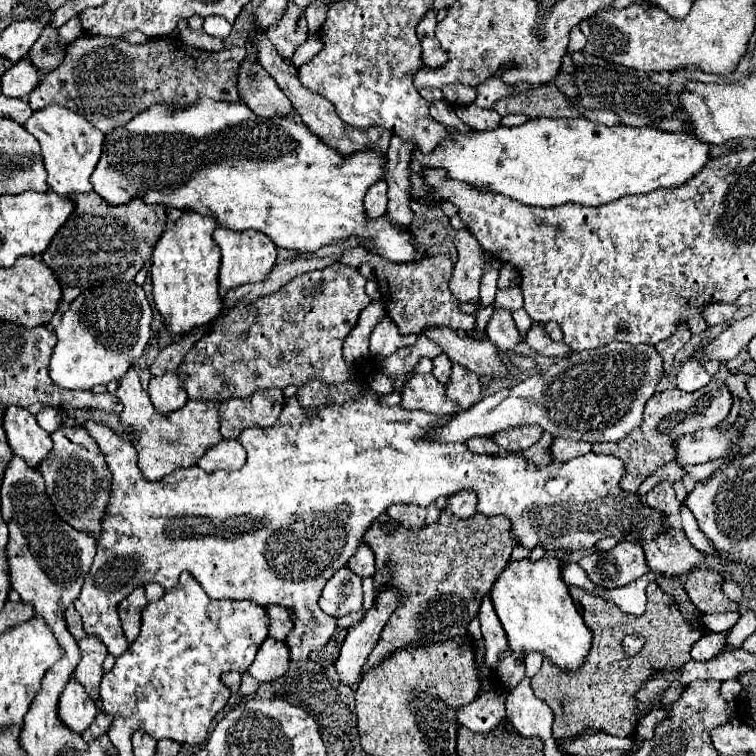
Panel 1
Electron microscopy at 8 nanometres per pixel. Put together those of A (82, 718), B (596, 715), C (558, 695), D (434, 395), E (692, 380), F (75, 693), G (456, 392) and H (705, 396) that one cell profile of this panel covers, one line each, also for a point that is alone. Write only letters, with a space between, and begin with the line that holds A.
A F
B C
D
E
G
H

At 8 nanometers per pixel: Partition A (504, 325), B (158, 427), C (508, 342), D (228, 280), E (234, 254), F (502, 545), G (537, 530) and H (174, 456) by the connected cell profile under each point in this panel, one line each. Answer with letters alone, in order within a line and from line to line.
A C
B H
D E
F
G

